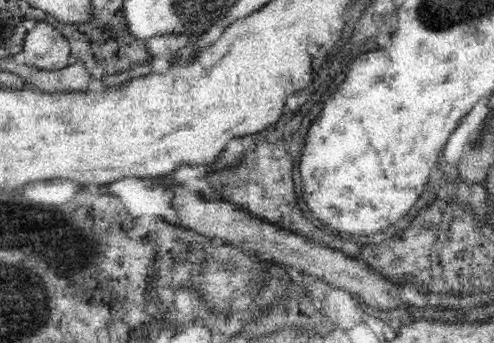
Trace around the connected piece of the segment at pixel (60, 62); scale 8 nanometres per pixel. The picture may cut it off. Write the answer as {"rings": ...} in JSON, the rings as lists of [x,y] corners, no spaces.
{"rings":[[[37,22],[32,31],[28,31],[23,41],[25,63],[44,71],[56,71],[66,67],[72,60],[67,34],[62,34],[58,29],[46,22]]]}

